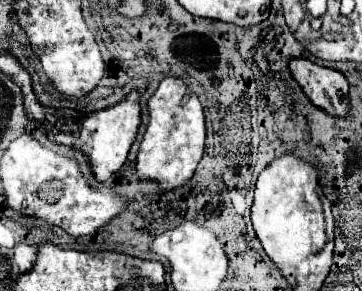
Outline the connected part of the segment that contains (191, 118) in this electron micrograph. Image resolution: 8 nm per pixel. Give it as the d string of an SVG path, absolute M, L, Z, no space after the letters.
M168 76L160 82L156 94L148 102L150 122L144 134L144 140L138 150L136 168L140 178L158 180L162 184L162 192L172 190L188 182L192 178L202 154L206 140L206 118L200 98L184 84L182 78Z

